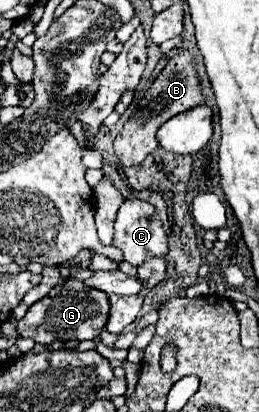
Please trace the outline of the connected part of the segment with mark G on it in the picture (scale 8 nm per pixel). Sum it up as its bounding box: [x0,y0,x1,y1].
[16,281,108,343]

